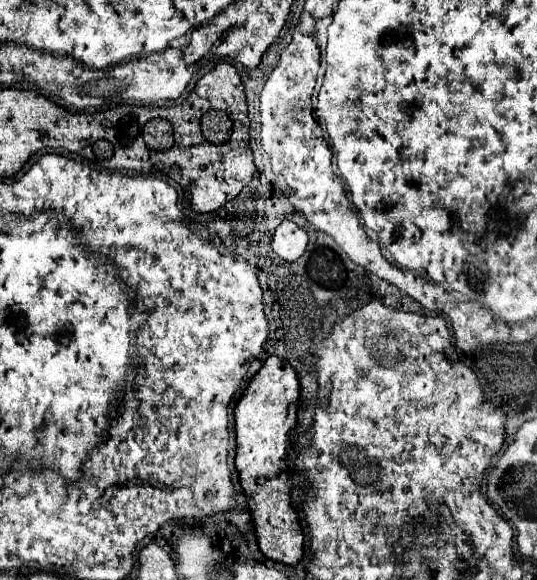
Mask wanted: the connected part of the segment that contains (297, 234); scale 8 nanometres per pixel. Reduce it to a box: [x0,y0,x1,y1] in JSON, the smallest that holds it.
[273,219,307,261]

